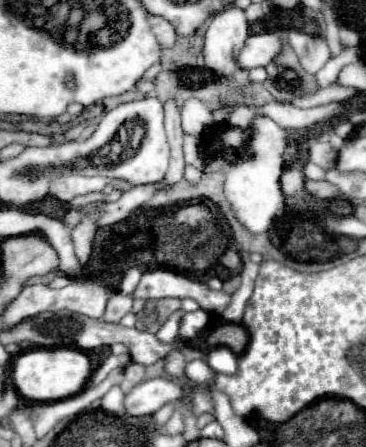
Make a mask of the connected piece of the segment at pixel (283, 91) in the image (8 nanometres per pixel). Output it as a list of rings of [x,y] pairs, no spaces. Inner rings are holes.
[[[286,49],[278,59],[274,59],[274,63],[266,65],[266,71],[268,79],[264,81],[264,87],[276,101],[290,103],[296,97],[312,95],[318,91],[316,77],[302,69],[292,49]]]

